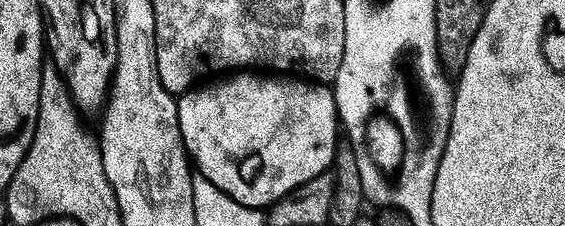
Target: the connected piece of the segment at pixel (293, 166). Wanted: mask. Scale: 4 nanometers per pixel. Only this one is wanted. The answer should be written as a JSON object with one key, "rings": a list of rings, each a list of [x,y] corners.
{"rings":[[[241,70],[225,78],[230,78],[230,80],[225,80],[222,84],[209,84],[206,88],[198,87],[196,90],[180,93],[177,100],[177,113],[179,114],[179,130],[185,143],[185,150],[189,153],[189,159],[195,165],[196,171],[204,179],[211,181],[215,186],[219,186],[219,190],[223,190],[223,194],[235,198],[235,202],[239,202],[248,208],[265,210],[291,190],[303,186],[303,182],[307,182],[311,178],[332,169],[333,155],[337,149],[339,139],[339,121],[332,87],[310,82],[305,78],[269,78],[273,80],[264,80],[261,76],[264,75],[254,74],[249,70]]]}

